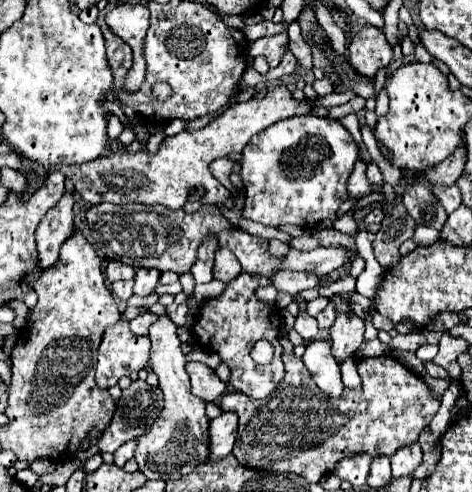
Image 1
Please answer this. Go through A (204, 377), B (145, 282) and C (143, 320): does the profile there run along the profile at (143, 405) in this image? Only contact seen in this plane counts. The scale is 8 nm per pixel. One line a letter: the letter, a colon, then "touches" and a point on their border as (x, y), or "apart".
A: apart
B: apart
C: apart

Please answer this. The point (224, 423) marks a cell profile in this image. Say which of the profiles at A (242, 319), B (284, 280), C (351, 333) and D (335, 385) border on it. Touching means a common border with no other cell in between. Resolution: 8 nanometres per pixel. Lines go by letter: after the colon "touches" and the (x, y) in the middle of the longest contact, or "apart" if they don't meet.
A: apart
B: apart
C: apart
D: apart

